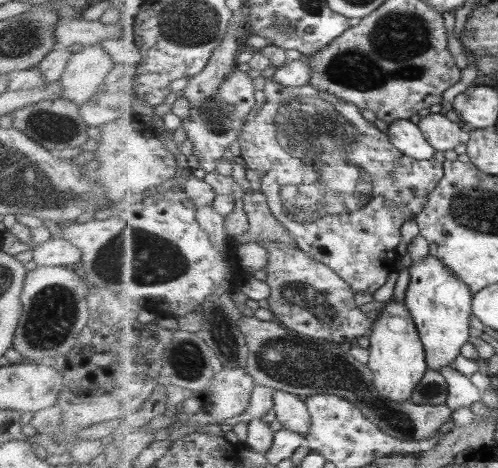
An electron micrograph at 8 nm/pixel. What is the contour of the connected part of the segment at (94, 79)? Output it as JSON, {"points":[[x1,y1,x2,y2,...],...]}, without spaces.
{"points":[[95,45,82,46,80,51,72,53,57,80,62,87,61,97,80,106,91,98,99,84,111,82,117,76,117,67,109,54,101,46]]}

